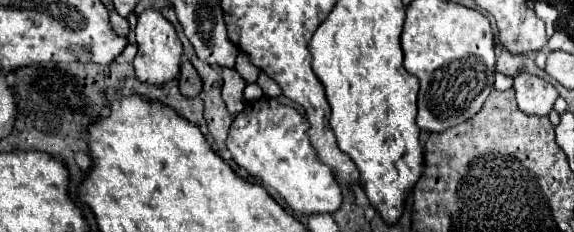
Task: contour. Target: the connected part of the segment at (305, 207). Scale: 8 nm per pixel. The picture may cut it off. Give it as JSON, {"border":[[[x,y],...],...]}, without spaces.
{"border":[[[259,98],[247,102],[241,114],[233,118],[227,136],[227,148],[233,160],[249,172],[249,176],[263,180],[279,192],[289,208],[305,216],[333,214],[341,208],[341,186],[333,170],[325,166],[307,136],[309,122],[295,108],[279,104],[275,98]]]}

